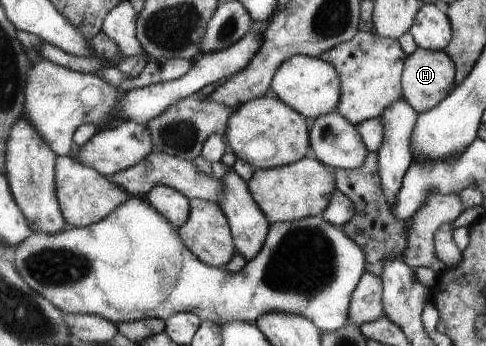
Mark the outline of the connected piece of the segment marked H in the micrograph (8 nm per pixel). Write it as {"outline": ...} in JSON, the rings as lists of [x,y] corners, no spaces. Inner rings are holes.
{"outline":[[[418,47],[405,60],[405,68],[401,76],[404,98],[421,115],[445,100],[456,85],[456,76],[457,65],[444,50],[433,51]]]}

